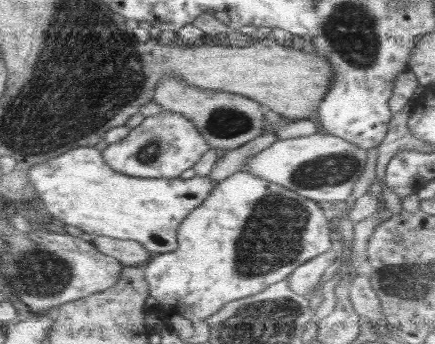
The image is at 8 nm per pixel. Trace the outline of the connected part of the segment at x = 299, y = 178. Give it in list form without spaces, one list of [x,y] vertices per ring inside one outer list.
[[[319,131],[301,138],[278,139],[268,148],[255,153],[241,170],[249,170],[249,174],[279,184],[309,200],[327,201],[342,206],[343,201],[351,196],[355,182],[363,173],[367,155],[367,150],[338,136]]]

